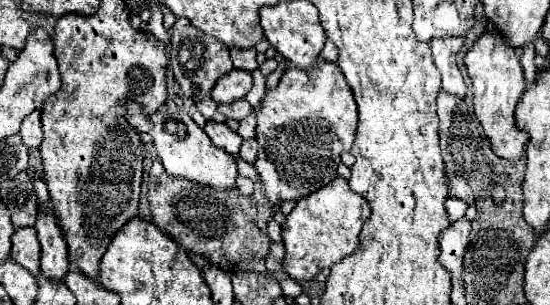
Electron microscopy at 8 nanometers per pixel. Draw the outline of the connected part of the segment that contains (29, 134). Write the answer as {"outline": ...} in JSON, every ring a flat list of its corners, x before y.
{"outline":[[32,111,32,113,22,121,20,135,22,135,26,147,38,147,38,145,42,143,44,133,42,133,42,123,40,123,40,111]]}

